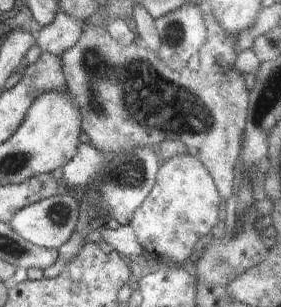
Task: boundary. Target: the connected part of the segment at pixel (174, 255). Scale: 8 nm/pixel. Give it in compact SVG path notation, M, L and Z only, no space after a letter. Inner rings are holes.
M185 153L161 162L153 189L128 223L142 251L149 252L155 259L167 258L171 263L182 264L200 244L210 237L211 228L220 221L221 201L221 196L207 168L196 157Z

